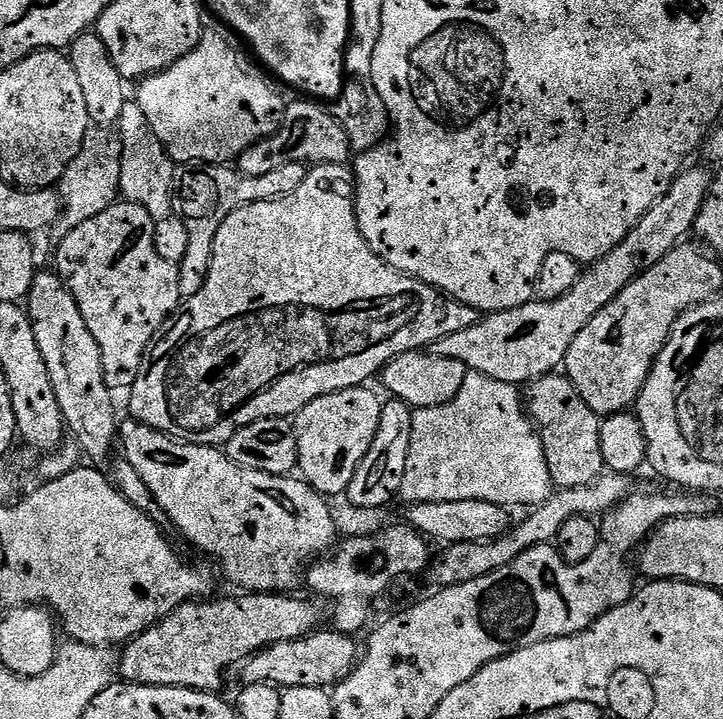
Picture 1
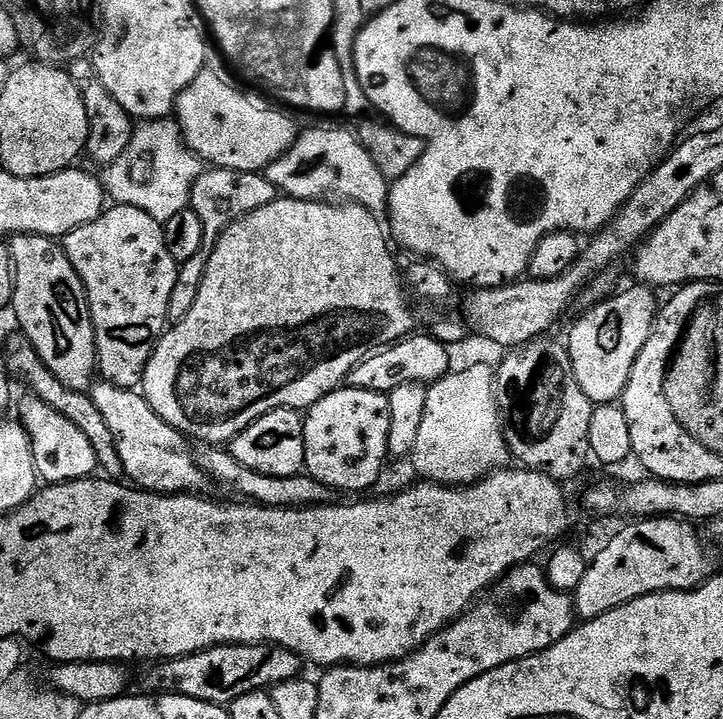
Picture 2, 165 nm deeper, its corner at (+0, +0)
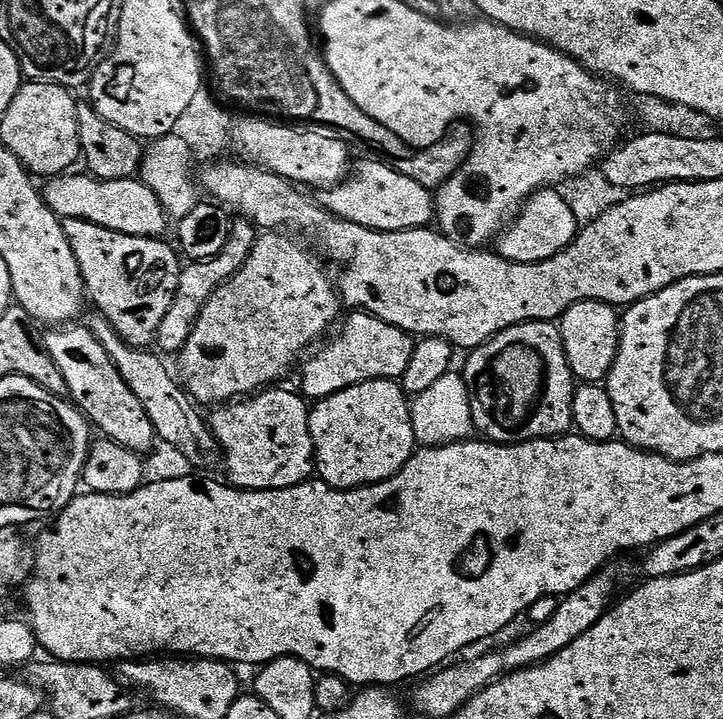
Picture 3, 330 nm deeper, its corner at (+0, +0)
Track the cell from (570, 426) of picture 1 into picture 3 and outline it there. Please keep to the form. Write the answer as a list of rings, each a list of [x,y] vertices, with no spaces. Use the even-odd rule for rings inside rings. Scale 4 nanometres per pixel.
[[[527,320],[524,324],[516,324],[513,328],[507,328],[504,332],[498,333],[497,336],[493,336],[492,339],[485,342],[481,348],[471,349],[462,375],[468,387],[468,393],[470,394],[472,422],[475,431],[481,437],[491,440],[493,444],[521,444],[527,440],[551,440],[573,431],[572,407],[574,406],[574,394],[576,393],[578,384],[568,365],[566,350],[560,337],[560,330],[555,323],[546,320]]]

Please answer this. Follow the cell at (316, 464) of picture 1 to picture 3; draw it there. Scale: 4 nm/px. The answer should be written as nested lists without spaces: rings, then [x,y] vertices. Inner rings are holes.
[[[367,380],[358,386],[350,386],[325,400],[311,405],[308,421],[312,445],[316,451],[315,471],[319,479],[331,488],[363,488],[366,484],[377,484],[401,472],[418,445],[414,426],[410,397],[403,387],[394,380]]]

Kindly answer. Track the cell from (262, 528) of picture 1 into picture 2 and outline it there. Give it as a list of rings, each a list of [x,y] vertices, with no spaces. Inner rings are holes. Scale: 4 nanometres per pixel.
[[[96,382],[90,389],[90,395],[94,406],[98,406],[98,411],[102,413],[102,418],[106,418],[110,434],[114,434],[124,476],[135,487],[161,494],[200,494],[205,491],[206,477],[204,471],[196,465],[196,453],[189,437],[158,418],[158,414],[154,414],[139,391]]]

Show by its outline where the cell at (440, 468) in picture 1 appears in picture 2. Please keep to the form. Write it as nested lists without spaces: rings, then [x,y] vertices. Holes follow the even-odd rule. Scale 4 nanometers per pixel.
[[[475,366],[462,373],[449,372],[428,389],[426,414],[418,429],[418,442],[410,463],[425,481],[449,486],[475,484],[509,463],[500,408],[496,404],[496,374],[490,366]]]

